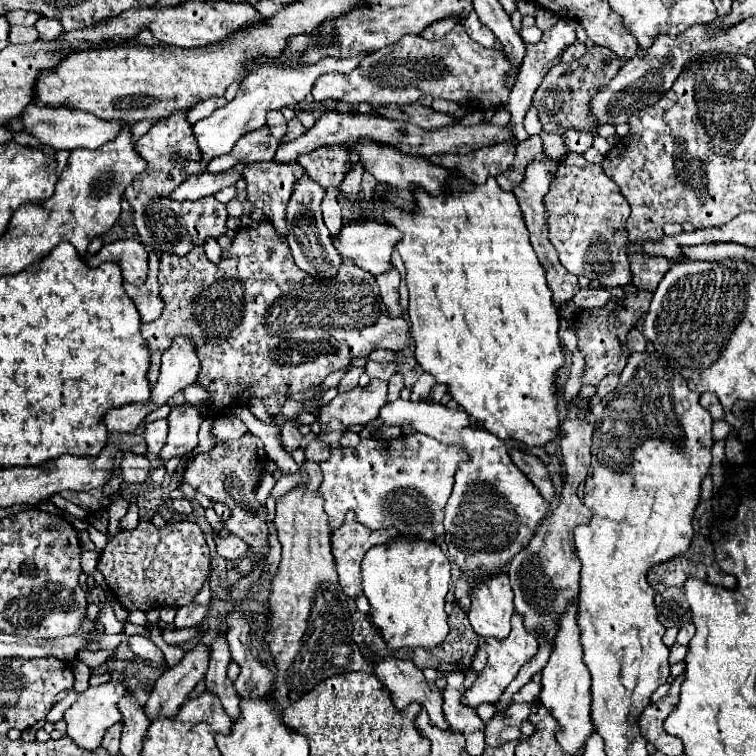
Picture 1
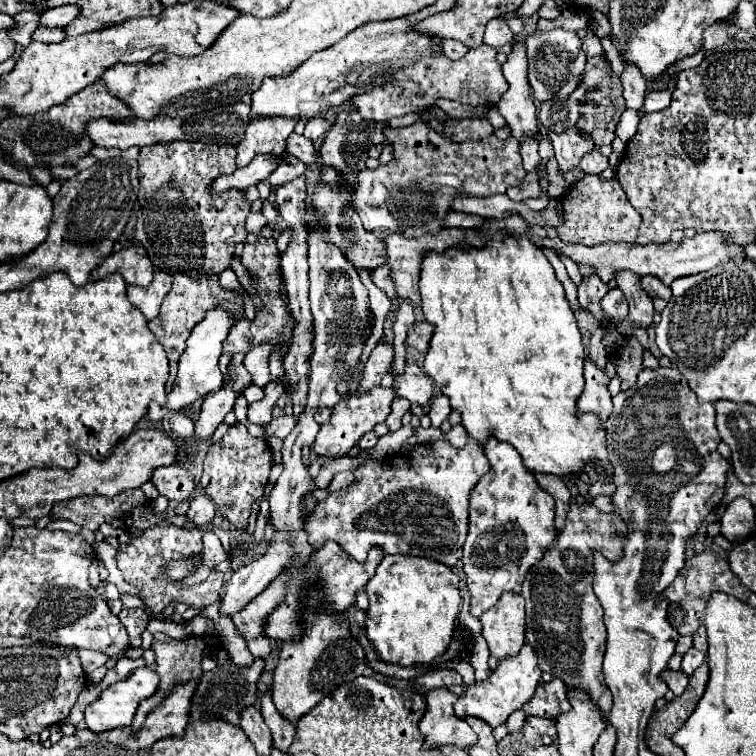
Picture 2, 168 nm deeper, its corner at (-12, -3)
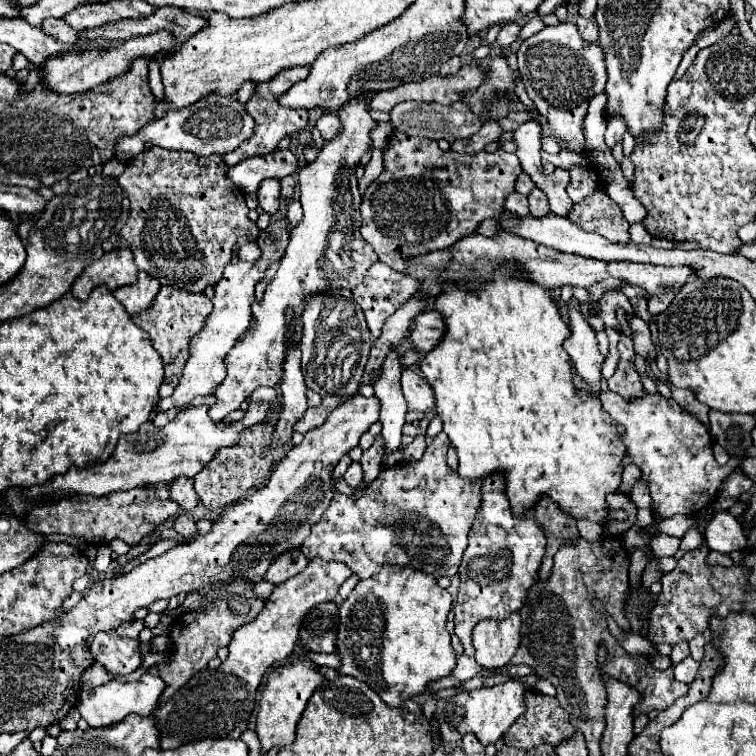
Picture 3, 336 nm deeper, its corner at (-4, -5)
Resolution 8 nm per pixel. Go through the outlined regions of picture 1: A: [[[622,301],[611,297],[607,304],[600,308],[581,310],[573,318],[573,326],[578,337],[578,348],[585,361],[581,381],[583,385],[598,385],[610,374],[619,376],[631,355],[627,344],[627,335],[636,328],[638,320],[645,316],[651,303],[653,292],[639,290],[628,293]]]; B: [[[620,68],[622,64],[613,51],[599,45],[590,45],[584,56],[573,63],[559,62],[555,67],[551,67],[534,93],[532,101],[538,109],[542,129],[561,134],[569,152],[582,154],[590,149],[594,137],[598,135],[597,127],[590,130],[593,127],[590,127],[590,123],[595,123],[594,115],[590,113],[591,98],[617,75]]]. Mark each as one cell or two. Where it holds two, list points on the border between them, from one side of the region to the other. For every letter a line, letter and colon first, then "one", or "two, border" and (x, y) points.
A: one
B: two, border (590, 130), (568, 128), (561, 134)

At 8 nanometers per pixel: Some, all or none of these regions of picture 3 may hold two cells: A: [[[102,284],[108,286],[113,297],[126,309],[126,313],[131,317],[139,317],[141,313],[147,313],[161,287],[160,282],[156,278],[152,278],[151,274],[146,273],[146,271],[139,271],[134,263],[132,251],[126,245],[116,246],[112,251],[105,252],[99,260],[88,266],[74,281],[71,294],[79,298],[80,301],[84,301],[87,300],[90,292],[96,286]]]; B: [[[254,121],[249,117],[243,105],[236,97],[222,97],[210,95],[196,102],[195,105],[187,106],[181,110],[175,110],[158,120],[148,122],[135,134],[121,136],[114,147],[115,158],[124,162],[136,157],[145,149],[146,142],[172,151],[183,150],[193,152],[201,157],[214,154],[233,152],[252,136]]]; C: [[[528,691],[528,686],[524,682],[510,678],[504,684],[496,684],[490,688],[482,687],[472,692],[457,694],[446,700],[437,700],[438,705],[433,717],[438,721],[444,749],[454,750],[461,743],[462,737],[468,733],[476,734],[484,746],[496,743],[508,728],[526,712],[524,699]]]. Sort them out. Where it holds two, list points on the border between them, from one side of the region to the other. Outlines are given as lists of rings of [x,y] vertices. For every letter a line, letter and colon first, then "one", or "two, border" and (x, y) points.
A: two, border (139, 271), (133, 283), (122, 285), (112, 291)
B: one
C: one

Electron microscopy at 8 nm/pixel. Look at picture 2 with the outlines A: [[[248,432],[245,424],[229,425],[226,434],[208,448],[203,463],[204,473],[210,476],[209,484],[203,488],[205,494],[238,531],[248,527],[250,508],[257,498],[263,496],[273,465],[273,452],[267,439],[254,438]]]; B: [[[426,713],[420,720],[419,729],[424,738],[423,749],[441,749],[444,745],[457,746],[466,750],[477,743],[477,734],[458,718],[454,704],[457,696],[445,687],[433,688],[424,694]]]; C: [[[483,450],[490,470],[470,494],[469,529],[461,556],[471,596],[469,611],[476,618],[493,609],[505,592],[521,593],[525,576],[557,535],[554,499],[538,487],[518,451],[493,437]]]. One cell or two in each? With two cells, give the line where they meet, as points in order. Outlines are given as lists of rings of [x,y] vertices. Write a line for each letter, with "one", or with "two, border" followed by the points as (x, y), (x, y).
A: one
B: one
C: one

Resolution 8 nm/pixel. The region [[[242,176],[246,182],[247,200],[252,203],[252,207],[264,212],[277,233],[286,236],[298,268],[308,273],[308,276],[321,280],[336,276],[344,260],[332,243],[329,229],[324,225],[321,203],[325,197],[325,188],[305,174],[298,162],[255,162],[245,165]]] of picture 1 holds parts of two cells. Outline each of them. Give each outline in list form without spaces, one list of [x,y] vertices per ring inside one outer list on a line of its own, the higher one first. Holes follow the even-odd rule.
[[[274,161],[255,162],[245,165],[243,169],[242,176],[246,182],[247,200],[252,203],[252,207],[264,212],[264,215],[272,221],[277,233],[280,233],[281,236],[288,235],[286,207],[292,192],[294,192],[295,184],[302,178],[302,175],[305,175],[305,171],[298,162],[290,164]]]
[[[302,175],[296,182],[294,192],[290,196],[286,207],[286,222],[288,226],[288,243],[292,251],[292,258],[298,268],[321,280],[329,280],[336,276],[339,265],[343,263],[340,253],[332,243],[329,229],[324,225],[321,203],[325,197],[325,188],[309,175]]]

